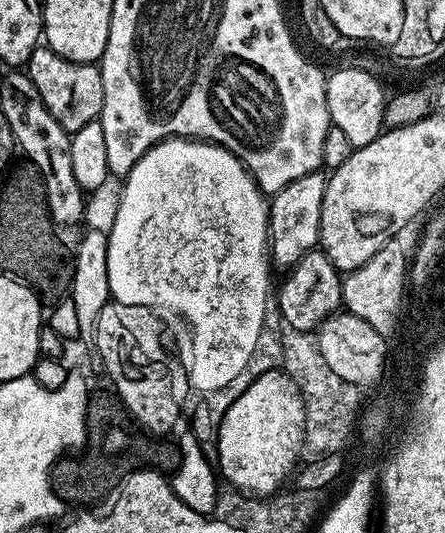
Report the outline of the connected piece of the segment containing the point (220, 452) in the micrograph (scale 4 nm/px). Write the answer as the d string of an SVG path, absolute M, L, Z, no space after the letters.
M284 370L265 372L224 412L221 428L215 436L215 463L220 478L230 488L248 496L272 496L278 490L276 487L294 474L297 458L303 455L305 402L301 386Z

